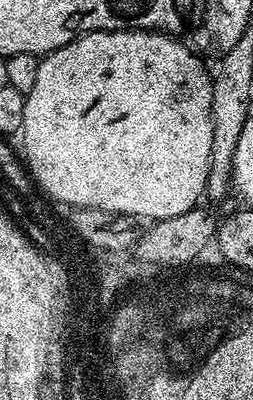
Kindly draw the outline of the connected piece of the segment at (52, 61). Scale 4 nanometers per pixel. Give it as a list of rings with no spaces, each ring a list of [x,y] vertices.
[[[103,29],[97,33],[84,33],[81,37],[75,37],[73,41],[41,60],[34,87],[30,87],[26,94],[26,115],[22,115],[22,157],[32,181],[41,190],[48,185],[78,185],[78,191],[88,191],[88,201],[92,203],[92,209],[100,209],[106,205],[106,211],[111,213],[127,213],[138,219],[144,215],[149,217],[148,221],[152,223],[182,215],[201,204],[210,171],[210,143],[214,143],[214,123],[210,115],[213,74],[203,65],[205,62],[191,44],[183,45],[176,40],[180,39],[151,29],[123,29],[113,33]]]

